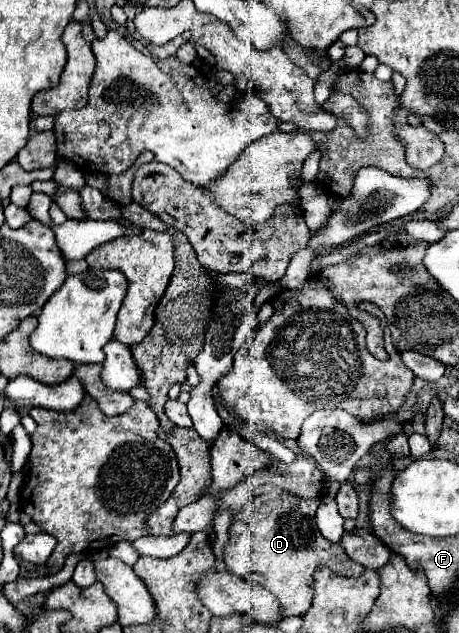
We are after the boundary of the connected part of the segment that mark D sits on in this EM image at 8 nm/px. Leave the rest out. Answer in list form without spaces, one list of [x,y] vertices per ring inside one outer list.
[[[262,485],[244,505],[242,517],[232,523],[230,539],[224,547],[224,563],[228,571],[274,593],[286,615],[304,615],[310,609],[314,599],[314,573],[318,567],[328,565],[336,575],[348,577],[360,577],[366,571],[362,565],[346,557],[340,543],[330,543],[320,535],[314,521],[318,503],[320,499],[292,499],[292,495],[282,493],[280,487]]]

